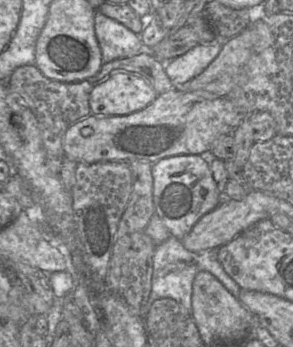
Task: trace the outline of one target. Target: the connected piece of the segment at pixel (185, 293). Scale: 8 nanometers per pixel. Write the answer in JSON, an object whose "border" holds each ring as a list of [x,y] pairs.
{"border":[[[170,236],[155,248],[153,255],[152,288],[148,302],[141,308],[140,316],[146,317],[150,306],[158,299],[172,298],[180,303],[192,315],[192,286],[195,276],[201,271],[207,271],[215,276],[223,286],[236,298],[240,294],[239,285],[225,272],[218,260],[218,249],[199,252],[187,250],[181,240]]]}

